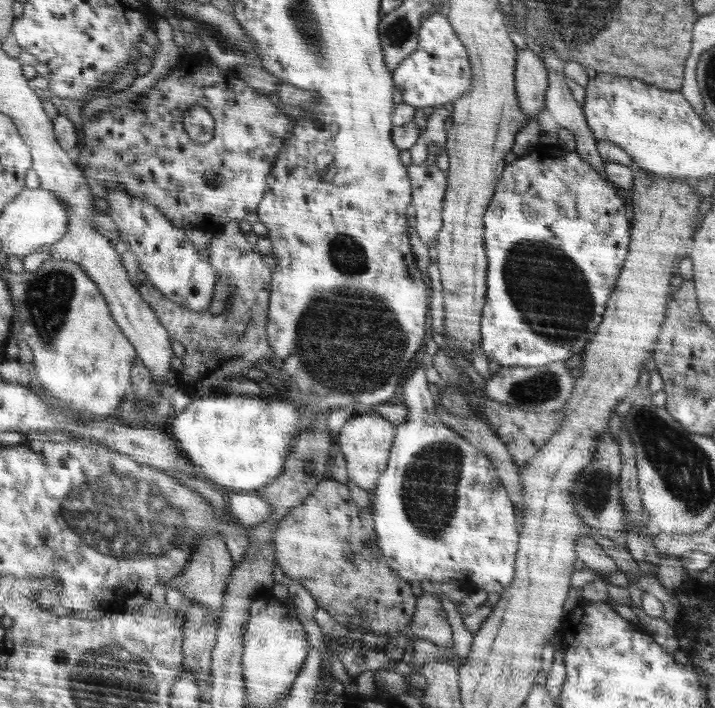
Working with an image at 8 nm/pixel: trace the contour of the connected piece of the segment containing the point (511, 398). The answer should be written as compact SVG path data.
M556 361L535 367L502 367L498 372L493 373L490 379L486 380L484 393L490 399L525 411L541 413L560 411L565 402L571 398L571 393L576 385L576 378L572 377L570 370L565 361Z

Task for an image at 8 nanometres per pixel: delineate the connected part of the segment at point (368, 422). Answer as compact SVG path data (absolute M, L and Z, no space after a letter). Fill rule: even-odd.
M369 409L365 412L358 412L348 419L337 437L338 449L345 456L349 480L372 493L377 488L381 474L388 468L389 454L392 452L392 438L395 438L392 422Z

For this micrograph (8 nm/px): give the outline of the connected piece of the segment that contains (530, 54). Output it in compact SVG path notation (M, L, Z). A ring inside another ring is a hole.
M520 49L517 62L517 101L527 118L541 116L549 85L548 71L543 60L530 49Z

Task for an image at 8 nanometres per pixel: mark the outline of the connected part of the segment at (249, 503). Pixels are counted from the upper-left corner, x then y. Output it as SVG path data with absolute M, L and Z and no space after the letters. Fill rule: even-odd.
M238 490L228 498L228 509L235 522L248 530L249 527L269 519L271 506L257 491Z

